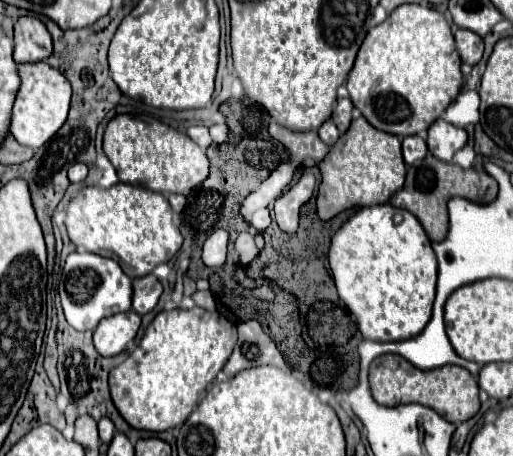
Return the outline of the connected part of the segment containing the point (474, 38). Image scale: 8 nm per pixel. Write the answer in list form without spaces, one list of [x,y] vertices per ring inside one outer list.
[[[459,29],[455,33],[455,43],[457,43],[457,51],[461,57],[461,63],[467,65],[477,65],[481,55],[483,55],[483,39],[469,31],[469,29]]]

